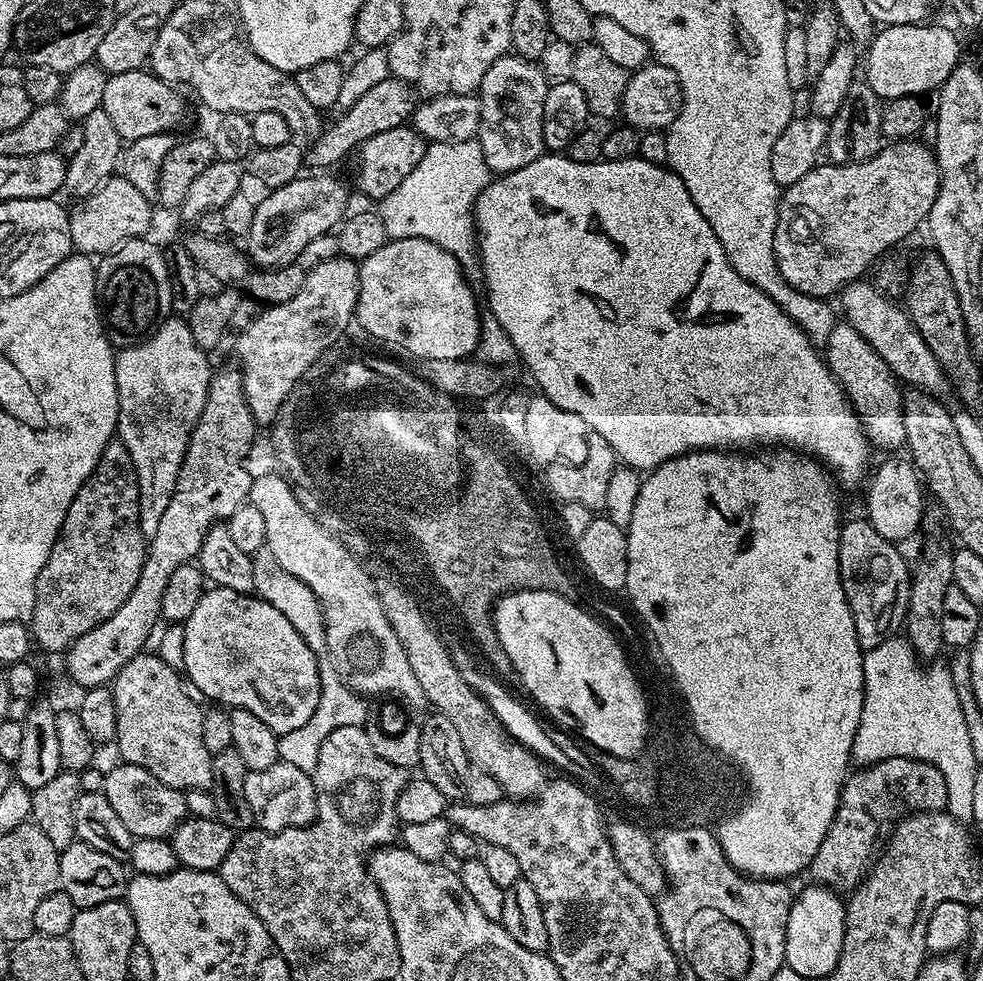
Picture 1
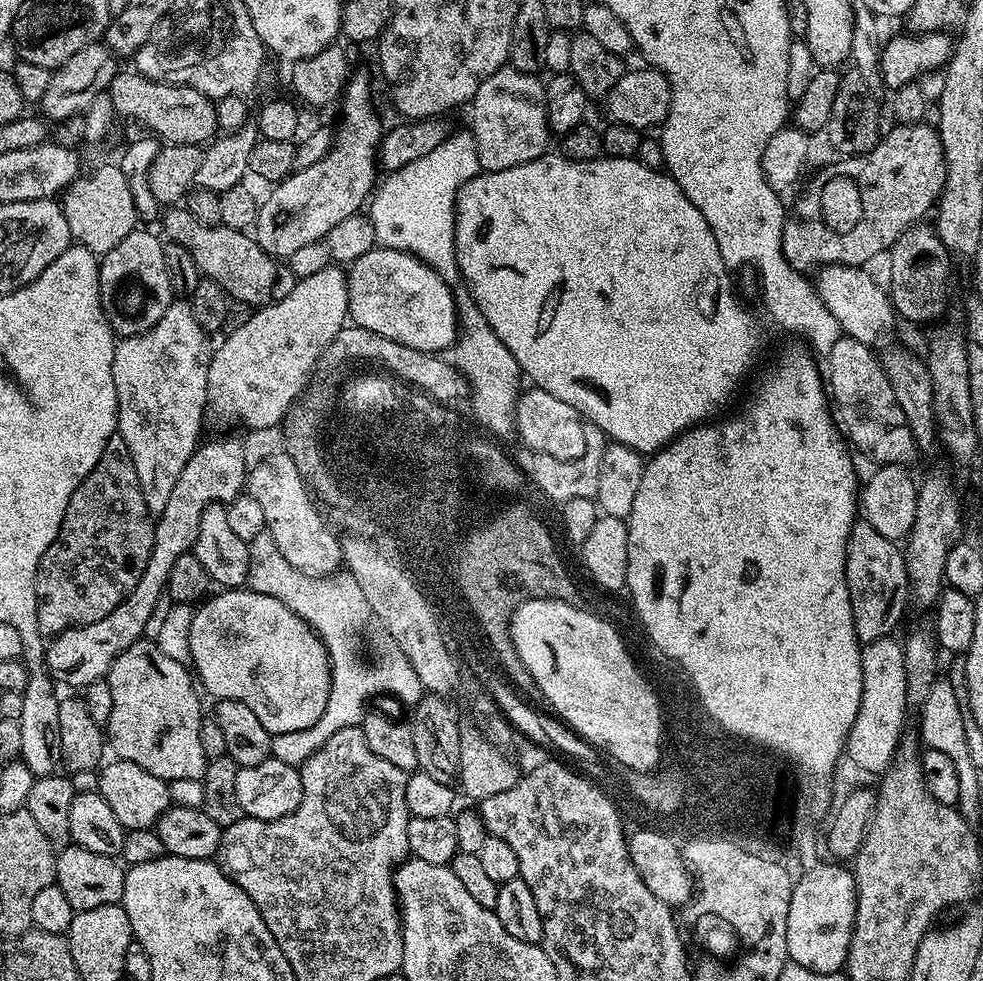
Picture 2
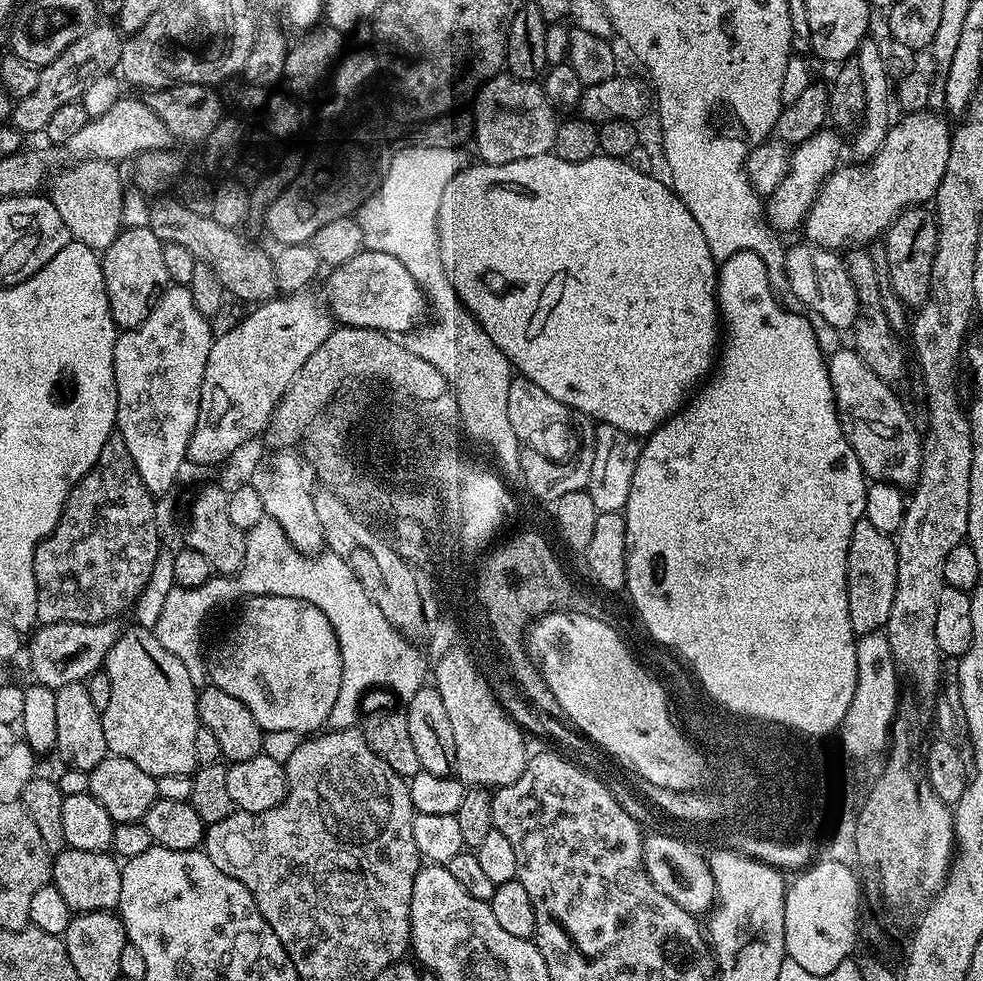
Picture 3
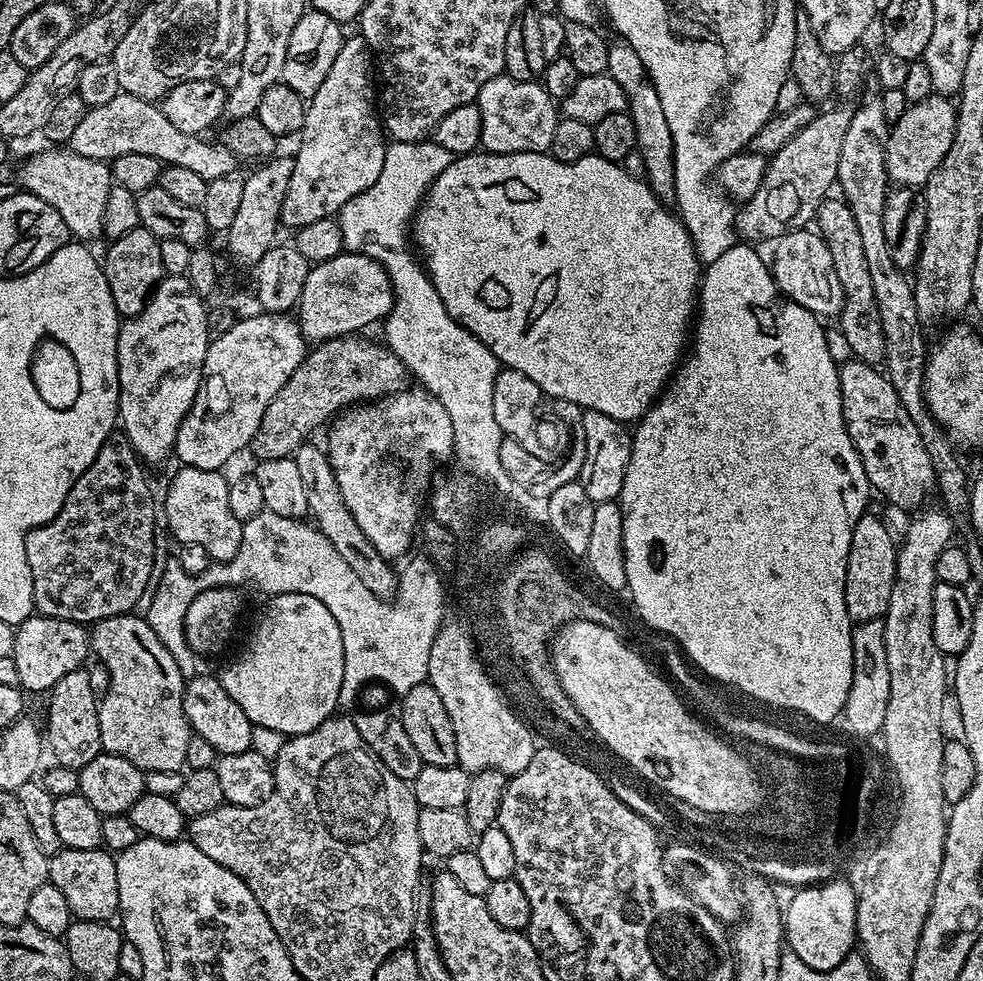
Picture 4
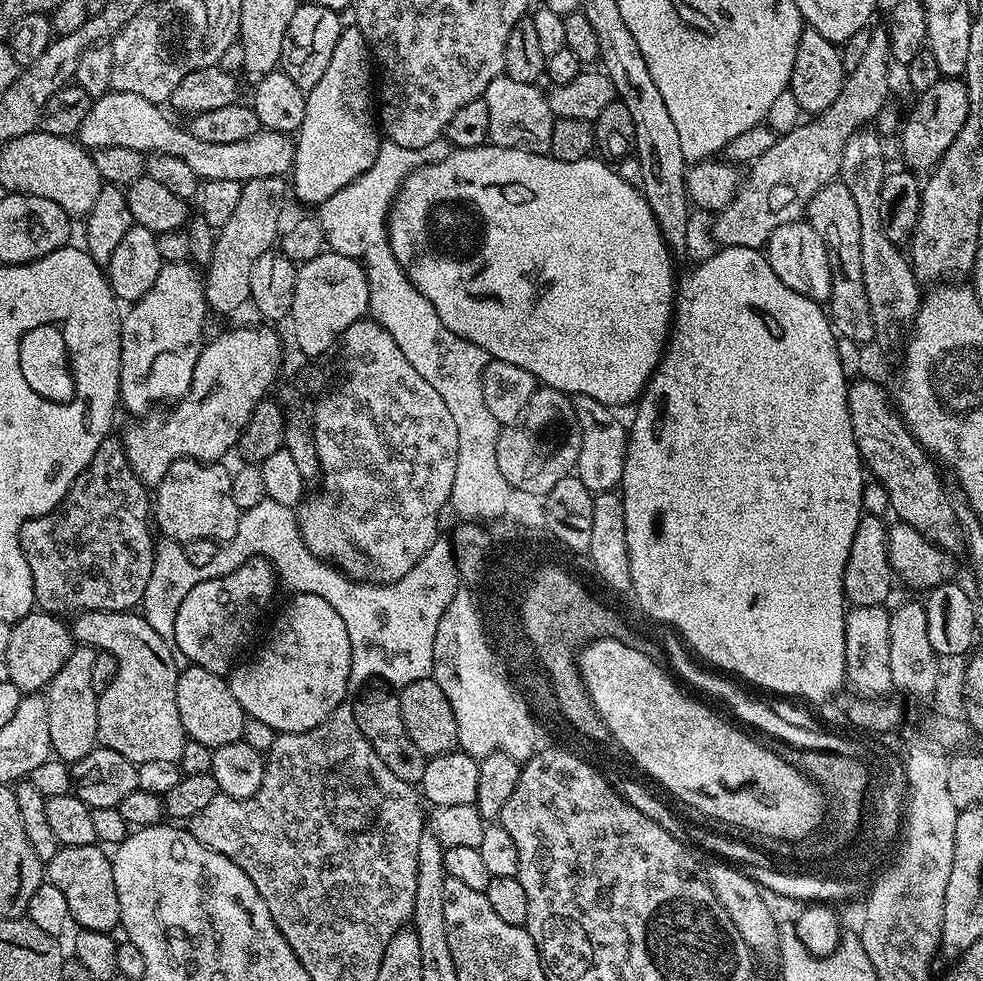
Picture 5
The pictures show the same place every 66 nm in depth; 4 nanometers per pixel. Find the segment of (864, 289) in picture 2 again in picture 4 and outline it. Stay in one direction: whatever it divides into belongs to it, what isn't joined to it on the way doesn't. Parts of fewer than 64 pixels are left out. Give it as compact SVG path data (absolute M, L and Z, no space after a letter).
M800 229L780 236L775 244L774 258L770 267L775 278L777 291L798 305L810 310L821 318L837 317L845 302L842 282L834 269L834 258L826 246L824 237L811 229Z

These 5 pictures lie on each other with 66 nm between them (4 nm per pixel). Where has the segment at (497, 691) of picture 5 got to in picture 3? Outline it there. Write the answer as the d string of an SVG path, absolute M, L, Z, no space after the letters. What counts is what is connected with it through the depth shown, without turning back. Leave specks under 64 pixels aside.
M452 656L452 660L440 664L440 682L435 687L438 694L442 694L450 726L454 729L455 775L465 785L489 790L505 788L517 780L530 759L530 752L524 749L526 736L492 695L480 669L468 668L464 656Z

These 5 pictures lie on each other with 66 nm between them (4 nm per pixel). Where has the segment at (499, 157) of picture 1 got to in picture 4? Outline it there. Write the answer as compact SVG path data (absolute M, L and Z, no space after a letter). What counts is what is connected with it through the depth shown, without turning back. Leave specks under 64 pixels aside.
M506 74L490 78L476 95L474 103L482 110L482 138L480 148L494 154L519 152L548 152L552 146L558 104L535 80L515 80Z

